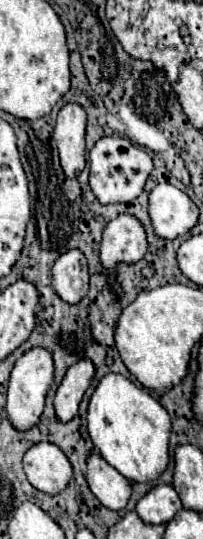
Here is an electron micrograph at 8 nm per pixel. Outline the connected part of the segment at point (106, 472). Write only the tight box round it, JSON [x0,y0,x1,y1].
[88,452,130,512]

